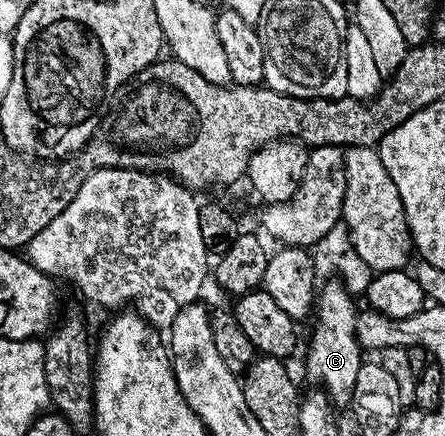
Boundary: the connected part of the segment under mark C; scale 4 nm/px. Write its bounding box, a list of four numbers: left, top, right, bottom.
[305,279,364,405]

